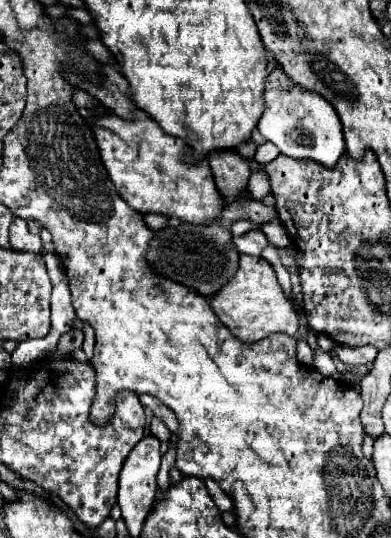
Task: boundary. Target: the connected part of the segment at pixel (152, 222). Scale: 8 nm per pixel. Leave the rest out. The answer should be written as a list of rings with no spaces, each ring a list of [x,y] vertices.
[[[150,213],[150,215],[144,215],[144,221],[154,231],[160,231],[160,229],[164,229],[168,225],[168,217],[166,215],[152,215]]]

